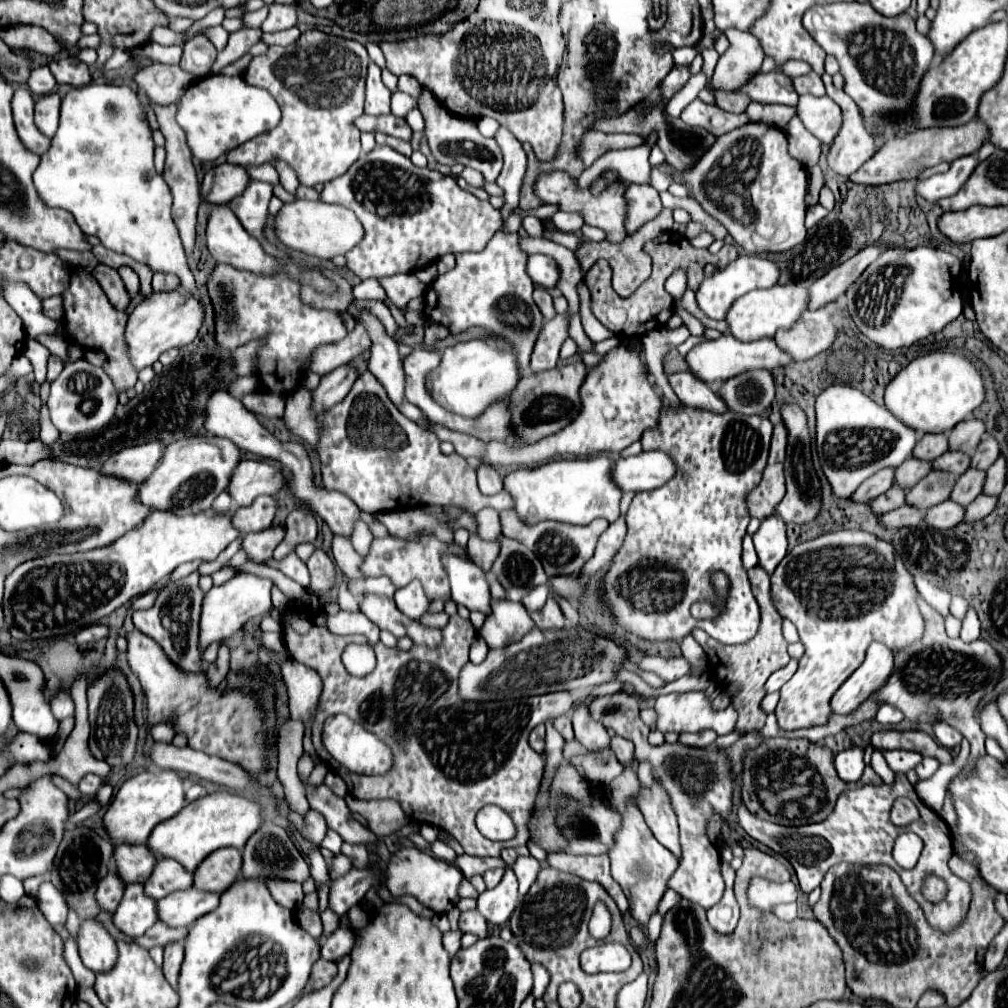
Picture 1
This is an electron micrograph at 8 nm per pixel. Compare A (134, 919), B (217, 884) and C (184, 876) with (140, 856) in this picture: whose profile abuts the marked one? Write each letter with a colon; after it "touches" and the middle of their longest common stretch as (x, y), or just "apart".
A: touches (135, 881)
B: apart
C: touches (152, 870)

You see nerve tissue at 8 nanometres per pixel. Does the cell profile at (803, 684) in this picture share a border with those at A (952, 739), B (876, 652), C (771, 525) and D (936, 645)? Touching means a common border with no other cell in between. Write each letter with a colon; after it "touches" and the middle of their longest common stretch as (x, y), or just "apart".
A: apart
B: touches (858, 666)
C: touches (778, 564)
D: touches (799, 728)

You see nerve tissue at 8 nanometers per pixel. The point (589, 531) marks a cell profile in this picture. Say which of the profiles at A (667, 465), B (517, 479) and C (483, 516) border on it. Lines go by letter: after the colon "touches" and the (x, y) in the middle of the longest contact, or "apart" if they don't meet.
A: apart
B: touches (558, 521)
C: touches (500, 523)

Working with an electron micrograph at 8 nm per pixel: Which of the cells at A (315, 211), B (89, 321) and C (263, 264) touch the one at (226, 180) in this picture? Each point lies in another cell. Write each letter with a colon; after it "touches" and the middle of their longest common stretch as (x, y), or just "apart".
A: apart
B: apart
C: touches (219, 204)

